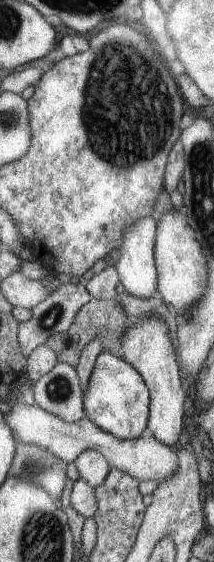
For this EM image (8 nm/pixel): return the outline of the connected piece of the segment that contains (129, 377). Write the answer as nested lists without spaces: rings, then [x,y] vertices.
[[[110,350],[97,354],[82,397],[84,417],[117,439],[135,439],[146,427],[149,409],[147,386],[138,371]]]

